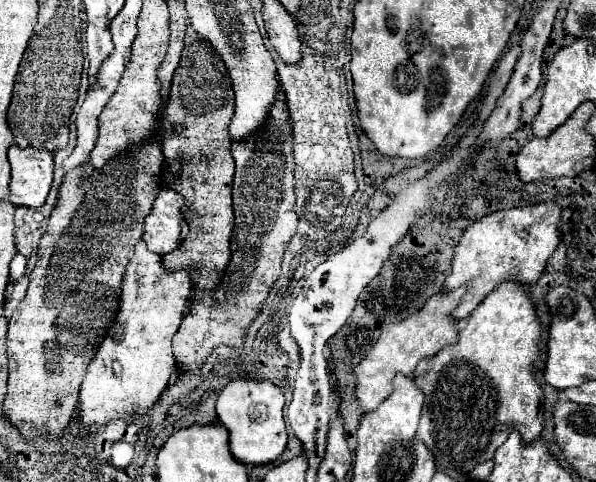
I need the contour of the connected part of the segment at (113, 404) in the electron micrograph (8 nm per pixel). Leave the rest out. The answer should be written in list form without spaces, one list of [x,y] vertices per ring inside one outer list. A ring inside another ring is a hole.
[[[139,240],[125,270],[119,312],[109,324],[81,384],[79,414],[85,428],[91,424],[105,424],[113,418],[131,420],[133,416],[145,414],[153,402],[157,402],[175,368],[171,338],[179,330],[189,294],[189,272],[167,272],[163,268],[163,256],[149,252],[147,244]]]

